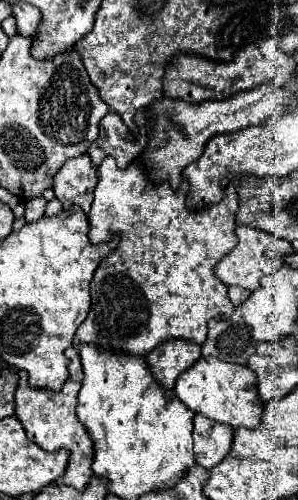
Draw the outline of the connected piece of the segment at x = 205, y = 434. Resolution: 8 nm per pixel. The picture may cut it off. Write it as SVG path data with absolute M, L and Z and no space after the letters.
M194 416L194 458L204 468L220 464L232 448L232 432L228 424L216 424L206 416Z

